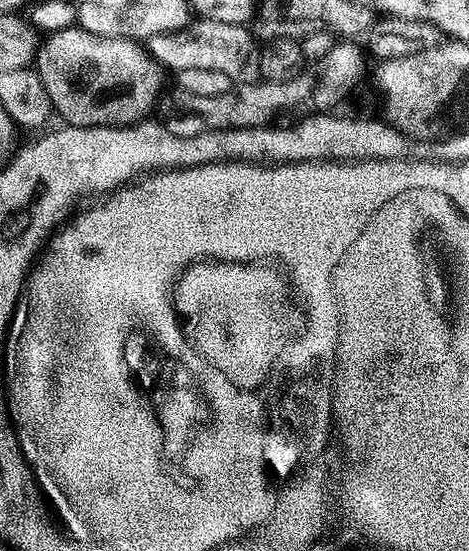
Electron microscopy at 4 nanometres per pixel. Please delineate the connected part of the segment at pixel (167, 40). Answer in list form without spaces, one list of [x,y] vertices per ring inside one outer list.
[[[207,18],[194,20],[182,30],[166,31],[147,38],[144,46],[150,58],[167,71],[208,68],[215,72],[224,72],[236,84],[256,82],[262,78],[260,46],[253,33],[245,25],[220,24]]]

